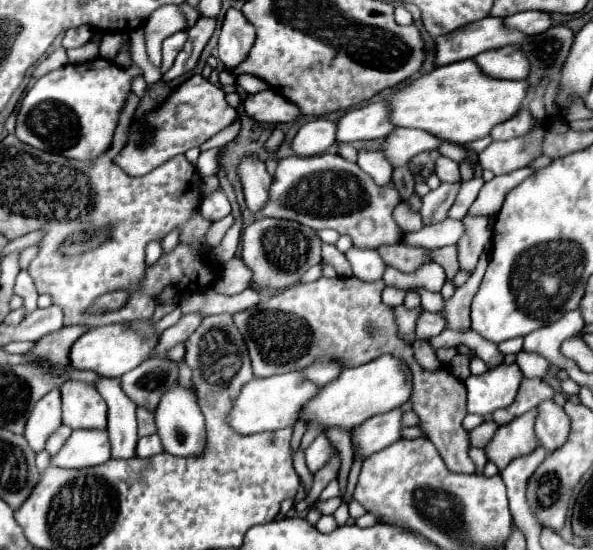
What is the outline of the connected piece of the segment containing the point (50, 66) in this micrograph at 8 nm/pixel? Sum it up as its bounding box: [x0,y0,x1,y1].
[32,47,68,81]

